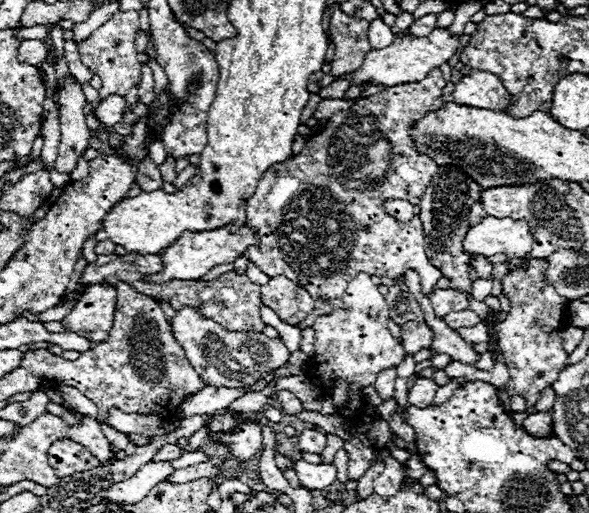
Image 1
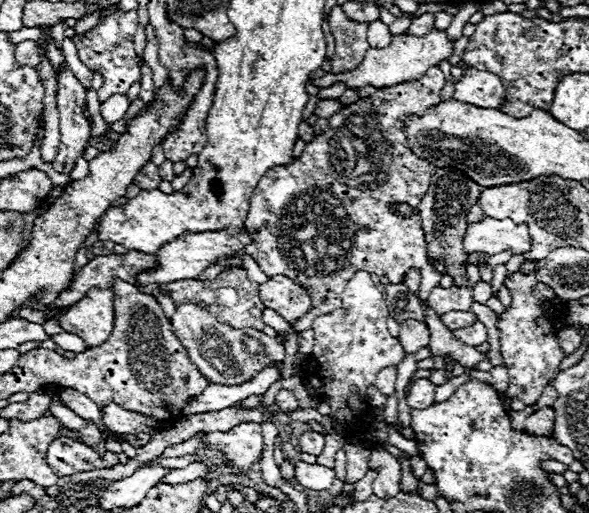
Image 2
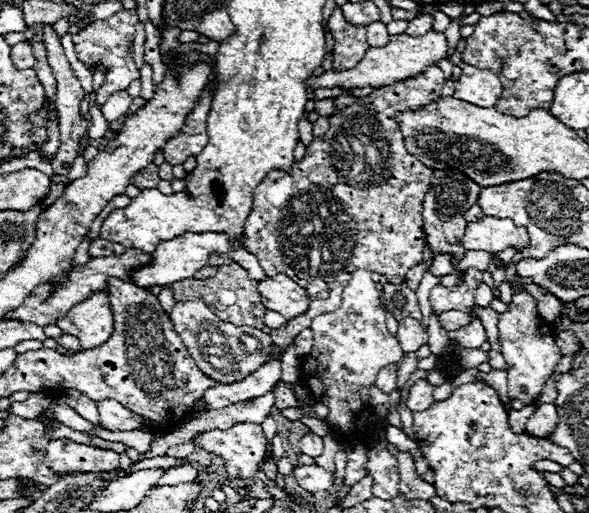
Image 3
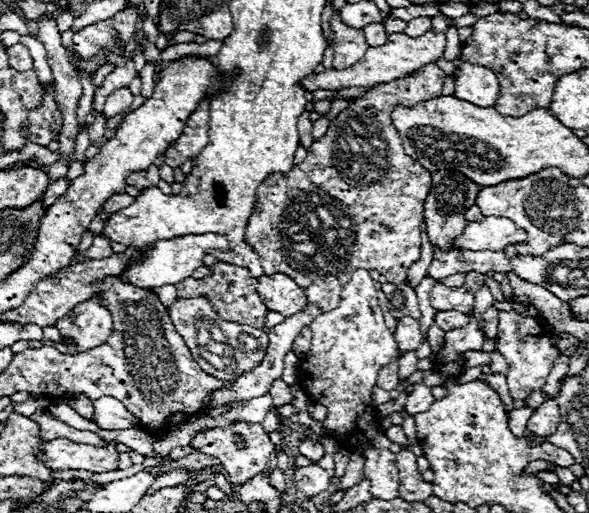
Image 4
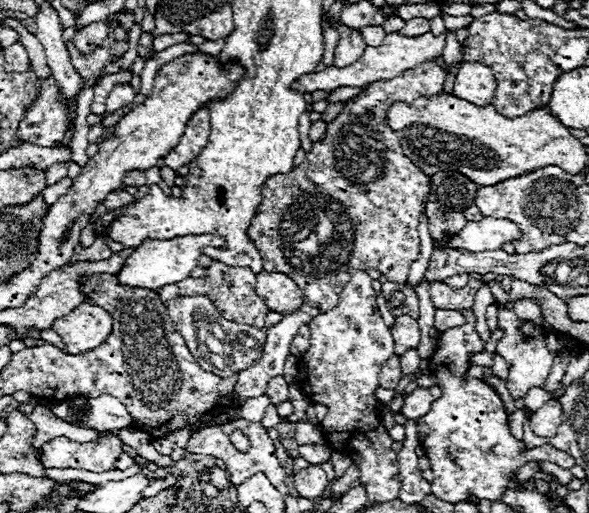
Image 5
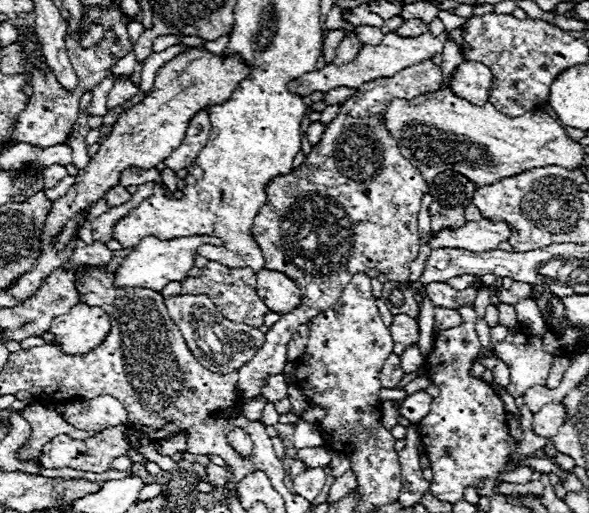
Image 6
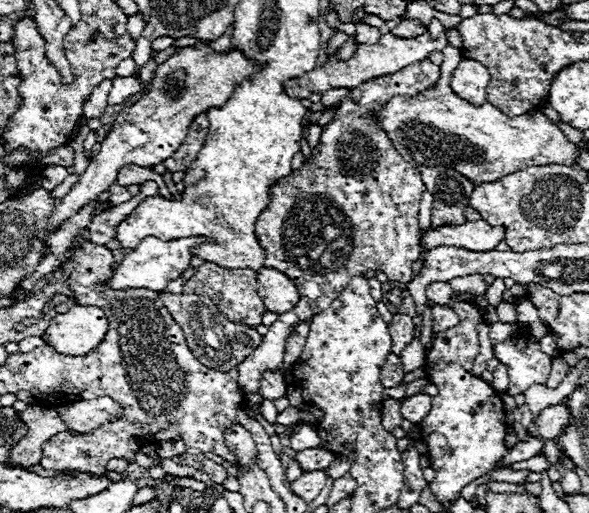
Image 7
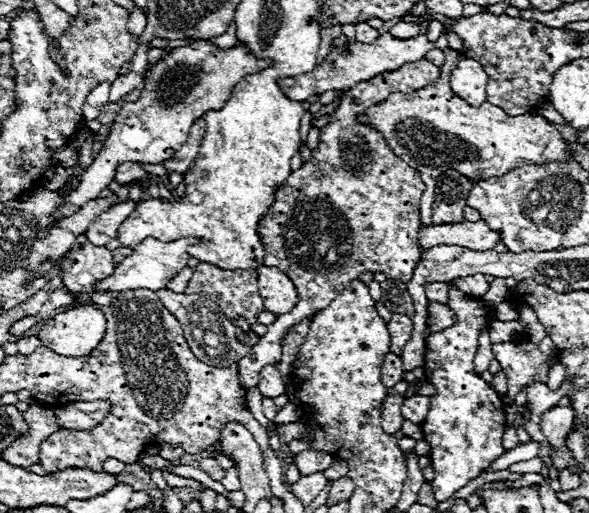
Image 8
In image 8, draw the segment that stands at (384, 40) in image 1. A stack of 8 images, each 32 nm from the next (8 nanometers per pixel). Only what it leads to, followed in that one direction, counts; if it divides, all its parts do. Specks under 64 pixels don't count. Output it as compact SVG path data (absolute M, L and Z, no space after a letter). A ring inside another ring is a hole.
M366 22L356 24L356 40L366 42L366 44L372 44L372 40L376 40L376 36L378 36L378 32L372 26L368 26Z

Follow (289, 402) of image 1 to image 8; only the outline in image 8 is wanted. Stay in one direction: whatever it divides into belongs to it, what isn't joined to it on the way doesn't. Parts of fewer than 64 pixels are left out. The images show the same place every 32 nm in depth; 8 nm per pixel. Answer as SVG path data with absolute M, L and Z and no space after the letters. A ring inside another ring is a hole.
M266 366L266 368L260 370L258 390L262 392L262 396L268 396L268 398L274 398L278 394L284 394L282 374L276 370L276 366Z

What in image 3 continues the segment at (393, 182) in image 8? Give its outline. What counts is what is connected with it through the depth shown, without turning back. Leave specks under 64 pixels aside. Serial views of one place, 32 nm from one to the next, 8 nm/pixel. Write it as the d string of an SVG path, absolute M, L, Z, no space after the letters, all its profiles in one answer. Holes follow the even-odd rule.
M428 66L428 70L424 70L420 76L414 76L412 82L396 82L390 86L376 88L372 94L359 98L355 104L344 108L340 114L334 114L330 118L330 130L320 138L314 138L314 142L306 148L306 156L300 162L296 162L288 172L276 170L258 184L252 212L244 228L246 248L250 252L256 252L256 258L260 260L260 266L266 276L274 274L290 276L292 280L296 280L296 284L300 284L308 292L308 298L312 302L308 306L308 312L294 316L292 320L286 320L286 326L272 328L270 338L278 348L276 356L268 358L266 364L262 364L258 370L254 370L240 382L220 386L220 390L210 388L208 396L200 400L196 412L204 412L208 408L224 408L240 400L264 396L264 392L268 392L276 384L276 380L280 380L282 354L288 350L292 340L304 328L308 328L316 316L332 312L340 306L342 302L340 294L344 290L344 284L348 284L356 268L378 272L386 276L390 284L402 284L406 280L408 268L422 262L424 250L422 202L430 188L430 178L434 170L426 168L424 164L420 164L420 160L406 152L402 132L394 122L394 112L416 110L422 104L438 100L444 82L446 78L442 70L438 66Z

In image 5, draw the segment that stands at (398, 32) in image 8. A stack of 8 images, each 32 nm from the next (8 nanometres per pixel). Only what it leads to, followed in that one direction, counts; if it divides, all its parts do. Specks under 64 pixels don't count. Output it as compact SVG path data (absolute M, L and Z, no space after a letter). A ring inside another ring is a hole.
M412 18L406 22L402 30L398 30L402 36L422 36L424 32L430 30L430 22L424 18Z

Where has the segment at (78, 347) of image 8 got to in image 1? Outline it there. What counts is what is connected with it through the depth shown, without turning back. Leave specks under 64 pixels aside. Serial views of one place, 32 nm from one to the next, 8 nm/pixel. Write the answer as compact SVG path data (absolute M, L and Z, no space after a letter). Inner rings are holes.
M96 284L84 292L70 314L62 318L62 324L68 332L76 332L78 336L92 340L92 344L100 344L108 338L112 330L116 310L114 304L116 290Z

